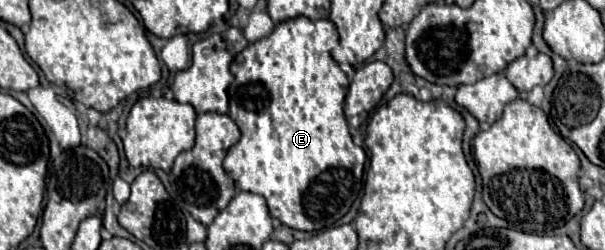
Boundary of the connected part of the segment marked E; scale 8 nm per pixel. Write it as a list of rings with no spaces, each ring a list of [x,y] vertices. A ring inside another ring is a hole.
[[[299,16],[277,24],[271,36],[249,44],[231,64],[235,80],[229,86],[229,116],[239,126],[241,138],[229,148],[223,168],[235,180],[237,190],[263,196],[271,216],[295,230],[317,232],[331,228],[349,212],[363,186],[365,152],[353,144],[343,116],[349,80],[331,58],[331,48],[337,42],[339,34],[331,20],[309,20]]]

